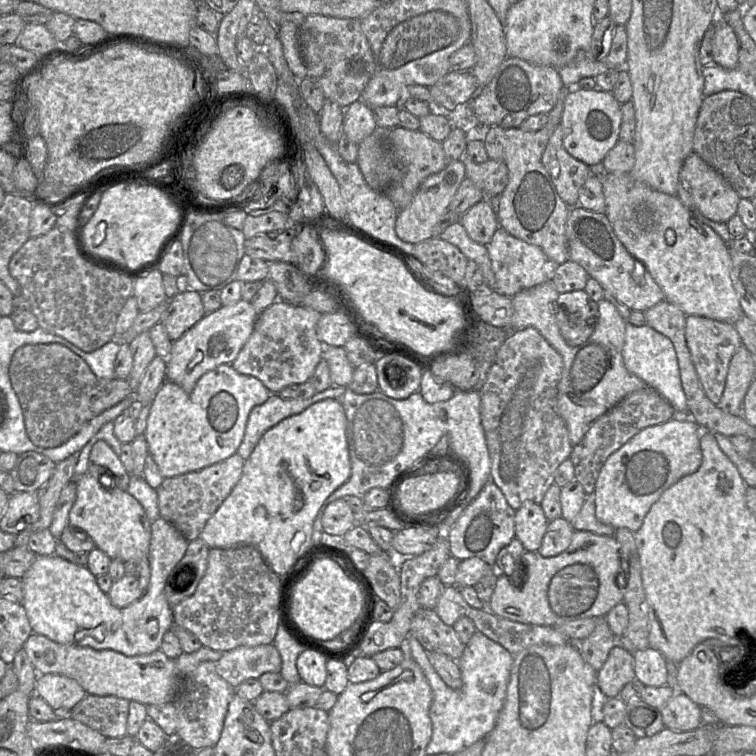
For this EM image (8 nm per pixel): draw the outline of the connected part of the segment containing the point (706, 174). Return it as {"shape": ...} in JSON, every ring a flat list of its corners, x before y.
{"shape":[[695,152,684,160,679,173,677,196,694,214,700,213,712,221,726,224,737,214,741,198,731,184]]}

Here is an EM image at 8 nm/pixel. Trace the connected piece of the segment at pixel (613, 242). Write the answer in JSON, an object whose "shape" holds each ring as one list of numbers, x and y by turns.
{"shape":[[581,206,571,207,566,222,566,235,569,260,582,266,604,290,608,290,614,298,626,305,631,311,645,312,665,300,665,295,649,271,643,268,641,262,636,260,617,238,605,213,593,212]]}

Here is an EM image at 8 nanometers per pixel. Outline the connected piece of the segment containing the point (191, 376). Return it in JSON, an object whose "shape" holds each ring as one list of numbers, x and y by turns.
{"shape":[[244,300,206,313,179,339,173,341,171,352,166,358,166,381,176,383,190,393,203,374,219,365,232,364,251,336,258,316,251,302]]}

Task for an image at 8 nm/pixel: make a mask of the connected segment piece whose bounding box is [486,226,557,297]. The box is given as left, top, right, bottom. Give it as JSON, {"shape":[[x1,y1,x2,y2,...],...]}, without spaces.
{"shape":[[500,226,486,247,496,279,495,292,499,294,513,297,524,289,552,280,554,277,557,265,538,246,515,238]]}

